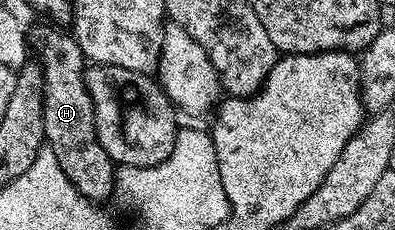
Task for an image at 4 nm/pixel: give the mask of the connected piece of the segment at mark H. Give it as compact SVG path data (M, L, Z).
M53 25L38 26L28 34L28 42L38 55L36 61L44 76L44 136L45 145L56 152L56 164L68 176L78 191L95 204L105 203L105 198L116 190L116 163L104 152L96 136L96 116L92 96L86 87L88 59L82 54L80 44L69 33L61 34Z

